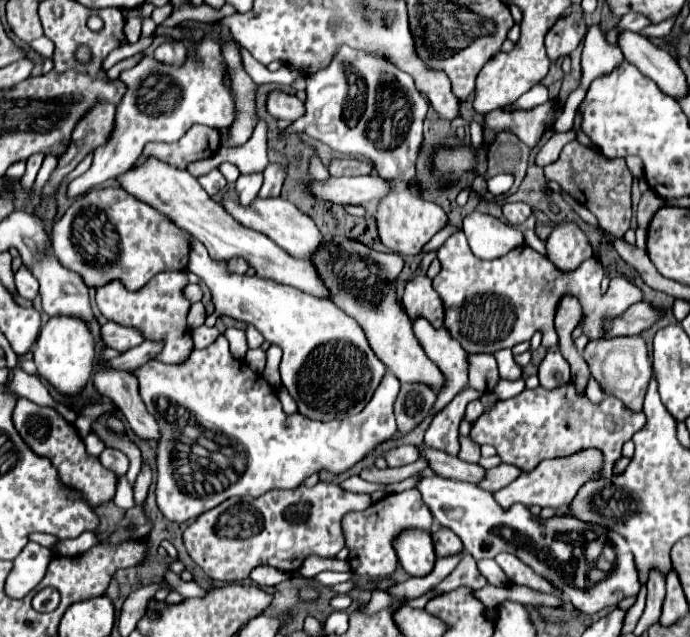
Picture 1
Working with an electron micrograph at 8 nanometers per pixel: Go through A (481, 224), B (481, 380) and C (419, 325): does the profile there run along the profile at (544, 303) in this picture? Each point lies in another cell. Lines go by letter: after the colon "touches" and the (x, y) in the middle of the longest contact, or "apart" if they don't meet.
A: touches (488, 259)
B: touches (480, 353)
C: touches (456, 340)

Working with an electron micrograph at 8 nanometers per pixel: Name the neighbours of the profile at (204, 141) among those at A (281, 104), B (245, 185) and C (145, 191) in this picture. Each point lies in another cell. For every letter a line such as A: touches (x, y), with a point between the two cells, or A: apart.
A: apart
B: apart
C: touches (165, 162)

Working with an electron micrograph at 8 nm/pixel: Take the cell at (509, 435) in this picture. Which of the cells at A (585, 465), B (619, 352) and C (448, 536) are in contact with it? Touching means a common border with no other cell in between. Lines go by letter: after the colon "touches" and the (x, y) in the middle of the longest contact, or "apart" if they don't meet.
A: touches (569, 456)
B: touches (622, 402)
C: apart

